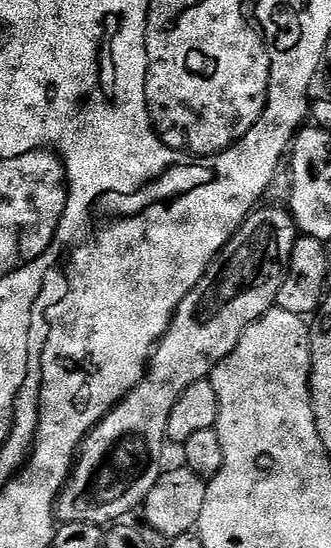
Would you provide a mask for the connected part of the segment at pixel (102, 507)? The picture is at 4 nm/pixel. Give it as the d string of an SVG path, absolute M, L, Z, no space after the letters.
M262 206L251 212L238 233L226 243L217 260L210 263L210 268L202 275L200 282L196 282L196 286L184 298L184 302L174 312L168 330L154 349L154 355L146 365L146 373L141 382L82 441L74 469L58 496L56 516L61 523L92 522L110 526L129 517L126 515L145 501L148 490L156 486L164 471L162 451L168 448L168 414L172 414L172 406L180 402L180 394L184 394L184 390L188 390L192 382L207 379L210 371L221 360L228 358L232 350L236 350L244 330L248 330L252 322L256 322L277 305L280 286L286 277L286 269L290 266L292 248L300 233L293 216L285 207L266 207Z

